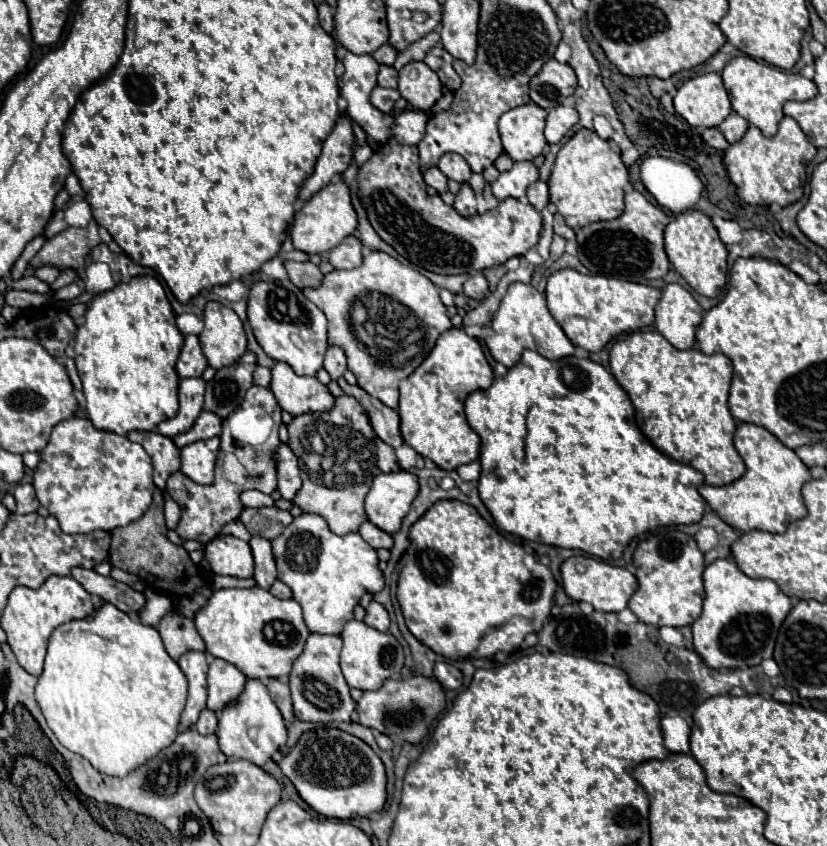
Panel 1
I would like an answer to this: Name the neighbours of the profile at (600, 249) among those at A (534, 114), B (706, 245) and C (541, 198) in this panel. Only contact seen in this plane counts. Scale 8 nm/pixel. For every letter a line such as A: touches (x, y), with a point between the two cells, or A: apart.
A: apart
B: touches (663, 244)
C: apart

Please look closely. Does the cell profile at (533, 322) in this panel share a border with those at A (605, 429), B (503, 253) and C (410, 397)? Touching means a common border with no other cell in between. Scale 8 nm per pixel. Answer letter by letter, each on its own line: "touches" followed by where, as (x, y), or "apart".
A: touches (537, 353)
B: apart
C: touches (485, 351)

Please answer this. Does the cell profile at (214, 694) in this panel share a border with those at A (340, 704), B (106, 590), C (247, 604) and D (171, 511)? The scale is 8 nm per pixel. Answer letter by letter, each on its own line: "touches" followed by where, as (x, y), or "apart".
A: apart
B: apart
C: touches (230, 663)
D: apart

